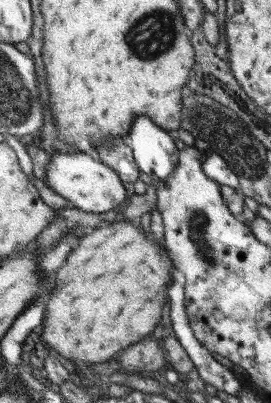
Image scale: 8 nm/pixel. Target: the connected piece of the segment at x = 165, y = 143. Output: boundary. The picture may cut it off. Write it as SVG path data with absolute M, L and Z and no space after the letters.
M137 117L133 120L129 126L129 131L122 140L131 148L138 170L148 175L152 183L164 180L177 163L178 149L173 144L172 135L169 131L157 127L147 117Z

